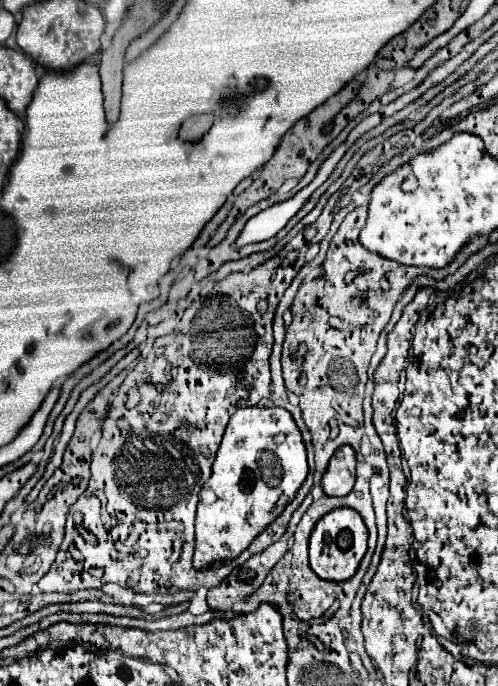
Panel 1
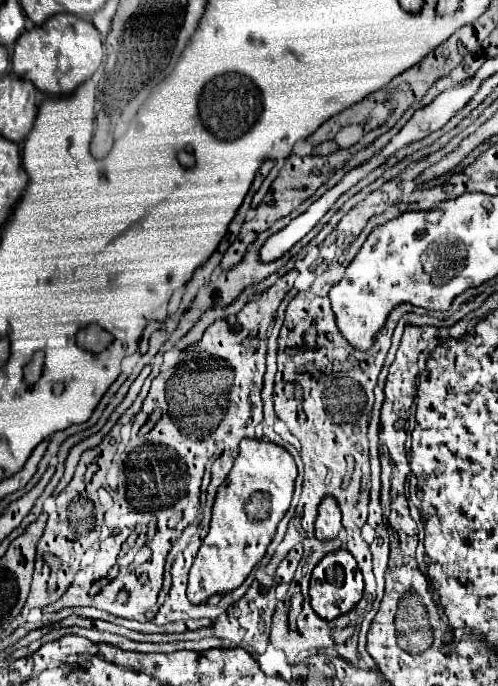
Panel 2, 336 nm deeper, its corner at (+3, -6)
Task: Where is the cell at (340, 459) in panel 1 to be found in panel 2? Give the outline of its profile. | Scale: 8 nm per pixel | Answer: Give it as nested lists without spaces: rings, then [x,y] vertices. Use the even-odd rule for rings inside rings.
[[[324,498],[320,508],[318,508],[318,518],[316,518],[316,538],[318,540],[332,540],[338,536],[342,530],[340,522],[340,508],[334,500]]]

